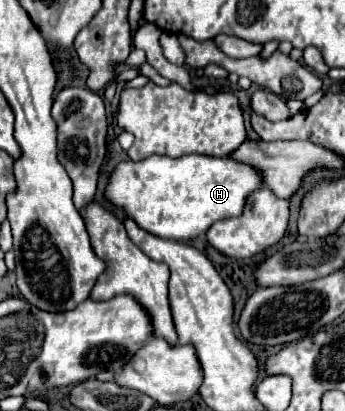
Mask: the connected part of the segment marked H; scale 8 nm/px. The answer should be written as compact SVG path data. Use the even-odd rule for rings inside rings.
M188 154L182 158L150 156L142 162L122 162L110 174L106 198L120 206L136 224L160 238L192 240L214 222L244 212L246 198L264 186L260 170L234 158Z

